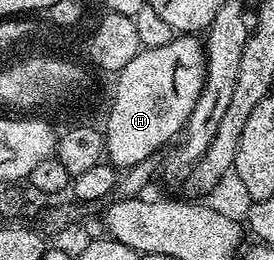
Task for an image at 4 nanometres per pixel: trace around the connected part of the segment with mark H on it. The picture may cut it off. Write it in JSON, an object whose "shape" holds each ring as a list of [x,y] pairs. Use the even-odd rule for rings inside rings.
{"shape":[[[175,36],[168,44],[160,44],[160,48],[143,48],[138,51],[136,56],[132,56],[132,60],[128,60],[128,64],[124,64],[123,71],[118,78],[113,79],[112,90],[114,90],[114,103],[110,106],[110,115],[106,118],[106,126],[104,125],[104,137],[106,140],[105,157],[111,166],[119,171],[125,172],[131,166],[140,164],[141,162],[151,161],[161,146],[168,142],[173,143],[175,139],[181,135],[186,128],[188,116],[192,116],[192,108],[196,108],[196,100],[200,100],[200,92],[204,88],[204,80],[206,79],[206,52],[203,43],[194,36]]]}

